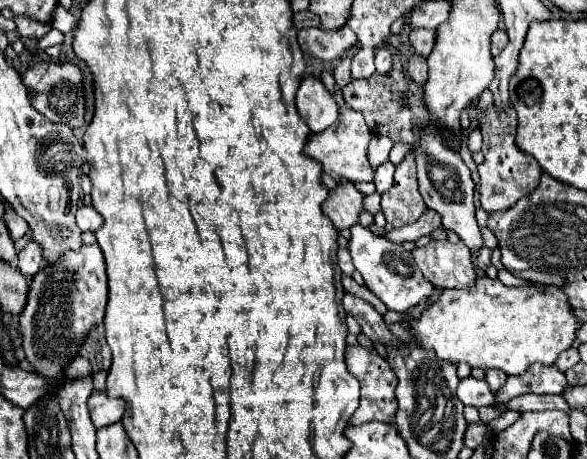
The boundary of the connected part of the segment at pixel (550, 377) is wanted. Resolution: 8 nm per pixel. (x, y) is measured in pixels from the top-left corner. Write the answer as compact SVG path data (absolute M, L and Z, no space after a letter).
M529 365L521 375L509 375L505 387L495 393L495 405L507 403L523 393L561 395L567 387L565 375L555 365Z

